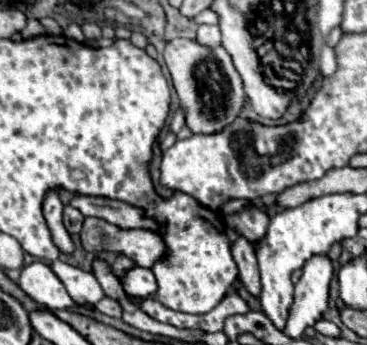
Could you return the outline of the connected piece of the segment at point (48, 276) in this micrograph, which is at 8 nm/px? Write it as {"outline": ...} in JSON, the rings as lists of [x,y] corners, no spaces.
{"outline":[[[32,262],[20,270],[18,286],[40,306],[48,310],[66,310],[74,306],[74,300],[66,292],[64,284],[56,278],[44,262]]]}

